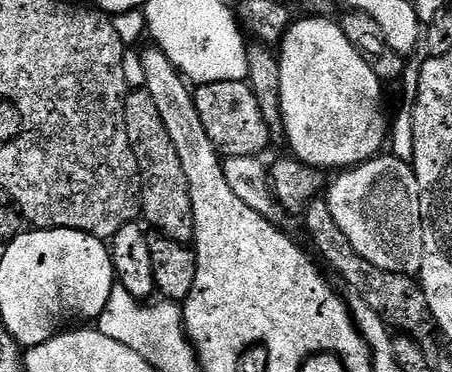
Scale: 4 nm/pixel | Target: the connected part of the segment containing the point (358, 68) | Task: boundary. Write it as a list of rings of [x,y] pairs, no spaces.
[[[299,20],[288,27],[287,32],[283,35],[281,41],[281,49],[278,53],[280,72],[281,72],[281,110],[284,116],[284,126],[287,131],[287,141],[289,148],[292,148],[294,159],[302,160],[305,164],[310,164],[312,168],[320,170],[328,170],[327,168],[335,168],[334,170],[346,170],[355,167],[356,164],[364,164],[366,160],[373,160],[376,156],[384,151],[385,145],[389,140],[389,116],[383,113],[383,88],[384,81],[377,78],[377,74],[373,74],[373,70],[369,70],[369,62],[365,62],[365,58],[361,58],[361,54],[357,54],[357,50],[353,50],[353,42],[349,42],[349,38],[345,38],[342,27],[338,23],[335,24],[331,20]]]

